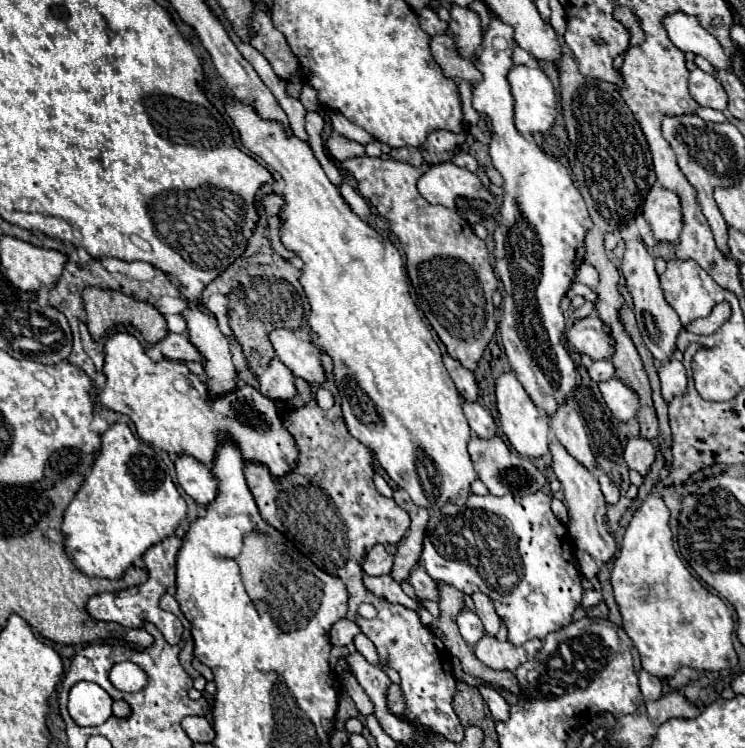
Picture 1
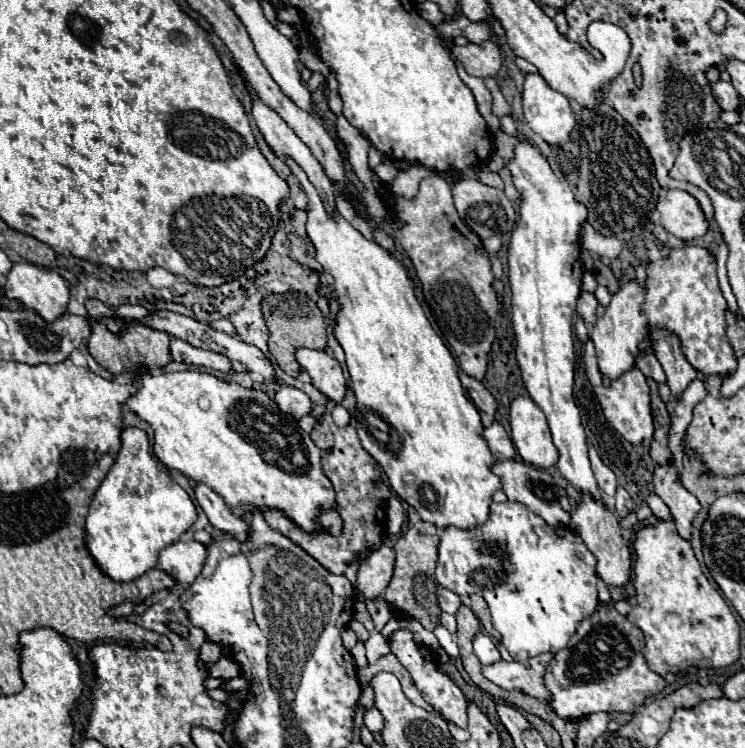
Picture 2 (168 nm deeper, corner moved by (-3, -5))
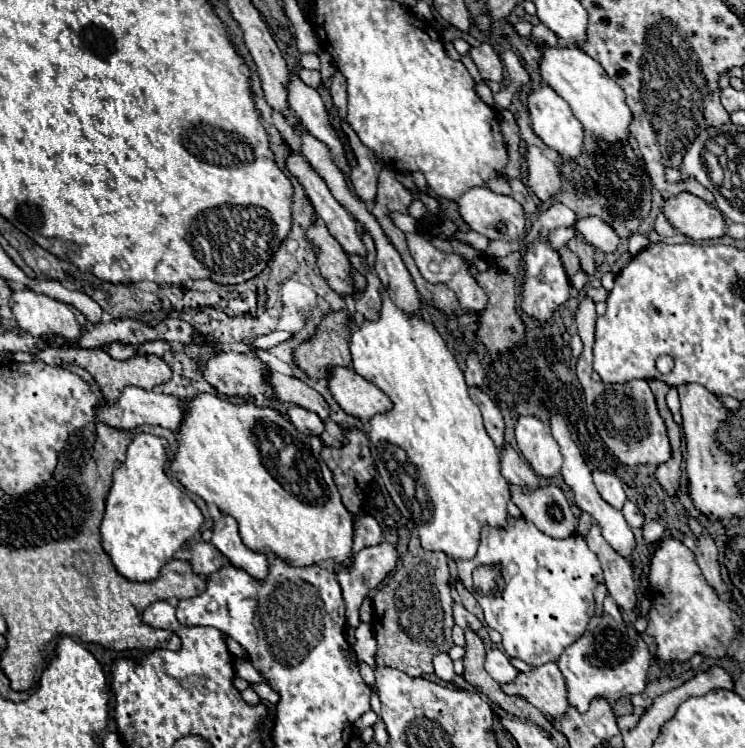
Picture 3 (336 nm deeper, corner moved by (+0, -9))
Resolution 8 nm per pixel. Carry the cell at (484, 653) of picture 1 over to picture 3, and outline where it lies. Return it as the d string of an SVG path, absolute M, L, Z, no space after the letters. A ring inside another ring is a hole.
M556 662L542 664L530 672L520 672L516 676L516 682L506 682L500 686L510 696L526 698L544 716L556 718L564 716L568 710L566 686Z

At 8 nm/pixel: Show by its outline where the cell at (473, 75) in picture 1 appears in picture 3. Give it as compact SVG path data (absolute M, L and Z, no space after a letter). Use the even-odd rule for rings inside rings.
M488 42L480 44L478 48L470 48L468 56L474 60L484 80L494 80L494 82L502 80L502 60Z

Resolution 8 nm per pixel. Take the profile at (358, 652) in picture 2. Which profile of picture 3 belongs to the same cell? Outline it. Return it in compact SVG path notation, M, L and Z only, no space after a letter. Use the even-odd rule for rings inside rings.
M382 542L378 546L370 546L354 554L352 566L344 566L344 570L336 574L342 586L342 594L346 602L346 618L351 628L358 628L360 624L358 614L362 600L382 584L382 580L394 570L396 562L398 562L396 548L388 542Z

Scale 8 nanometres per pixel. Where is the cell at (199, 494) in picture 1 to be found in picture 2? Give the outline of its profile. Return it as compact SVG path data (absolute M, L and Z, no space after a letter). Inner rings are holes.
M197 484L195 486L195 494L197 494L199 506L207 514L207 518L209 518L209 522L211 522L213 528L217 528L219 532L231 534L239 542L245 542L247 540L249 524L243 522L241 518L235 518L235 514L231 512L231 508L223 502L223 498L219 494L215 494L205 484Z

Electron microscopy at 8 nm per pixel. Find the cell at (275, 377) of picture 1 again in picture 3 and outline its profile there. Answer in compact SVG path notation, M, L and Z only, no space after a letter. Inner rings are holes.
M290 406L288 408L288 420L306 436L316 434L320 436L320 432L324 430L324 424L320 420L318 414L312 414L310 410L304 410L302 406Z

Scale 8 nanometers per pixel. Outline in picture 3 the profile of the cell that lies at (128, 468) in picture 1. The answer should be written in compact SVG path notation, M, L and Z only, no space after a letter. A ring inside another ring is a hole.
M146 432L136 434L128 446L124 464L114 470L106 496L106 510L100 524L102 548L110 556L116 572L132 582L156 580L160 568L204 522L198 506L166 476L166 462L164 438Z

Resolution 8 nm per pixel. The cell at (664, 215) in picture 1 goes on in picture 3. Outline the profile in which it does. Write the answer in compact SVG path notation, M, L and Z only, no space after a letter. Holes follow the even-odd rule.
M680 192L678 196L668 198L662 206L662 214L678 232L696 242L724 236L726 222L720 210L708 206L694 194Z

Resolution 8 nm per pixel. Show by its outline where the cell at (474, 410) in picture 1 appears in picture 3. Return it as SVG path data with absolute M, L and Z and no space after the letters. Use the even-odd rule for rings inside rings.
M504 444L500 448L500 470L510 484L518 484L524 490L532 490L540 484L538 476L532 472L532 468L518 456L518 452L510 444Z

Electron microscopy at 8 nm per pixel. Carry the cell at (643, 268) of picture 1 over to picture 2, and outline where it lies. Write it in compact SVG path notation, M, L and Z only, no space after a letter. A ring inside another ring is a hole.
M651 334L651 340L653 340L655 356L667 374L667 384L675 400L679 402L685 388L697 378L697 370L683 358L683 352L679 350L679 342L675 342L671 334Z

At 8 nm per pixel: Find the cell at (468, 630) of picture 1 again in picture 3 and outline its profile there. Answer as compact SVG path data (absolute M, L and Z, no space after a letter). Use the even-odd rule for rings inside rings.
M492 648L486 652L484 668L496 682L512 682L516 678L516 672L518 672L508 662L508 656L504 652L500 652L498 648Z

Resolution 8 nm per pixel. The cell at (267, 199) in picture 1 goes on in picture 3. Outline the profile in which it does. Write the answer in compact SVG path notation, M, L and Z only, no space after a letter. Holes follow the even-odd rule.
M314 222L306 230L306 236L314 244L314 248L318 250L316 264L320 268L320 274L326 278L328 286L334 292L338 292L340 296L352 294L352 280L348 276L352 266L342 250L342 246L332 238L332 234L324 226L324 222L320 222L320 224Z

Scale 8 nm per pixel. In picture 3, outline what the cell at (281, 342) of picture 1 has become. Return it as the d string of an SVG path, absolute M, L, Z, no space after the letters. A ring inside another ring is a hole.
M334 366L328 368L328 374L328 390L346 414L368 420L370 416L390 408L388 396L372 382L366 382L362 376L358 376L352 368Z

